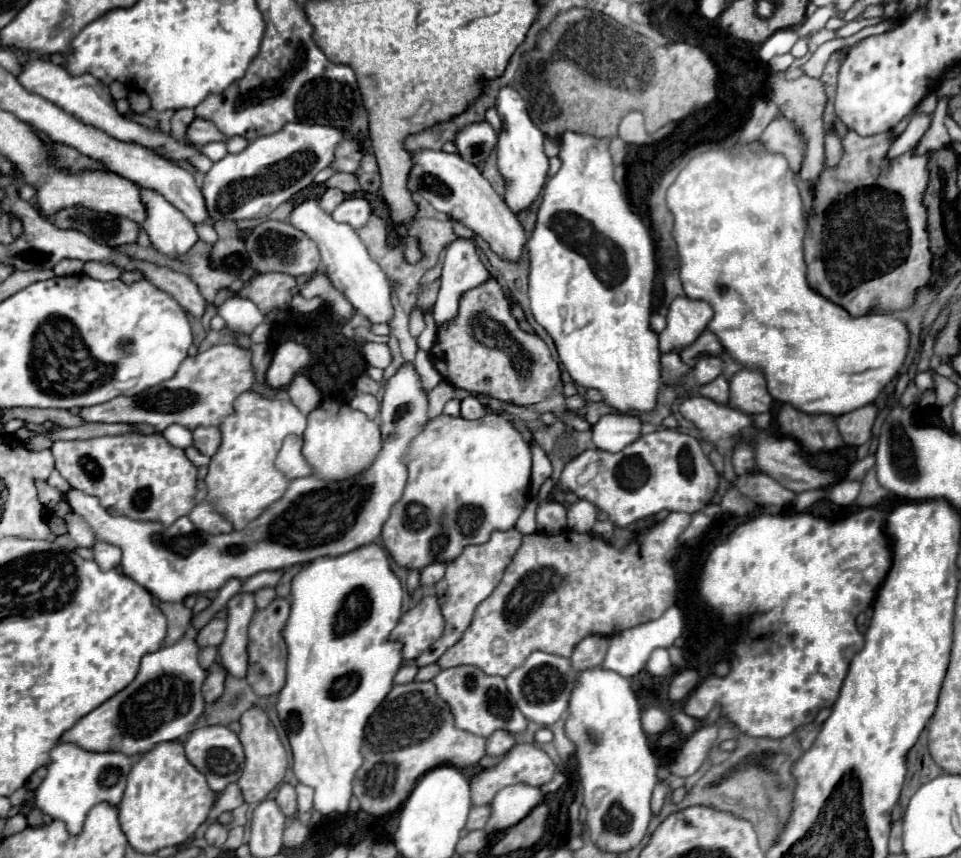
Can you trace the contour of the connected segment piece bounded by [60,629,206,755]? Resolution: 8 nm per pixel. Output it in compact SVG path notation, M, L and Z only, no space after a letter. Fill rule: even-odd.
M190 629L184 639L154 653L146 653L140 661L138 675L120 693L82 717L60 741L72 741L86 751L120 751L124 755L140 755L154 745L174 741L190 733L204 713L202 685L206 669L198 663L196 631ZM184 673L184 681L182 681Z

